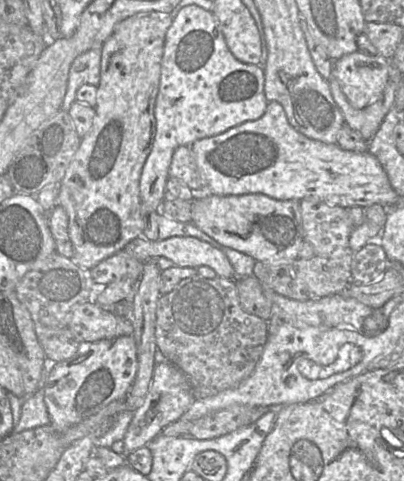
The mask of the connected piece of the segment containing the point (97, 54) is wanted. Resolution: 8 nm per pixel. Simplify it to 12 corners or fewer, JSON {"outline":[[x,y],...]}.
{"outline":[[101,46],[78,56],[71,65],[61,109],[76,102],[83,85],[100,81]]}

